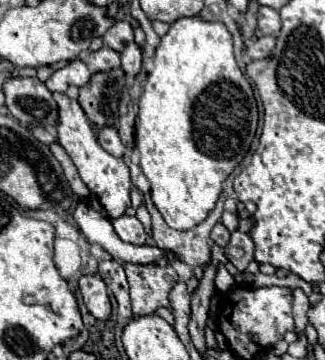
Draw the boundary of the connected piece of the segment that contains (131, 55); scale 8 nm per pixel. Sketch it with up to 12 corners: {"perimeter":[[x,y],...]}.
{"perimeter":[[129,42],[121,52],[125,74],[137,74],[141,68],[141,46]]}

